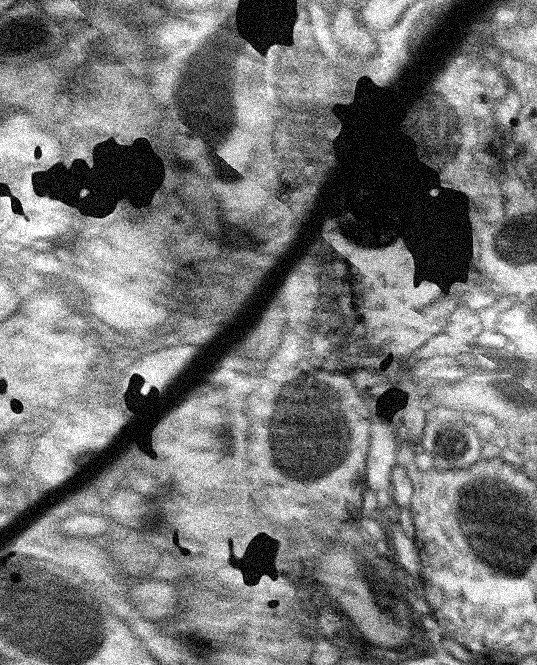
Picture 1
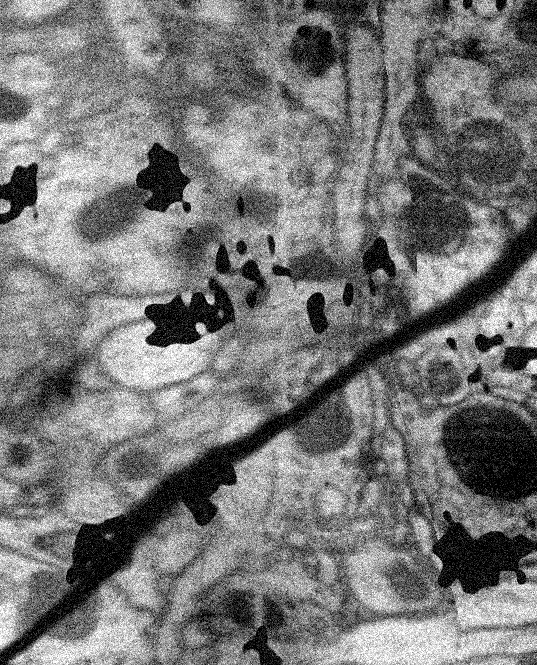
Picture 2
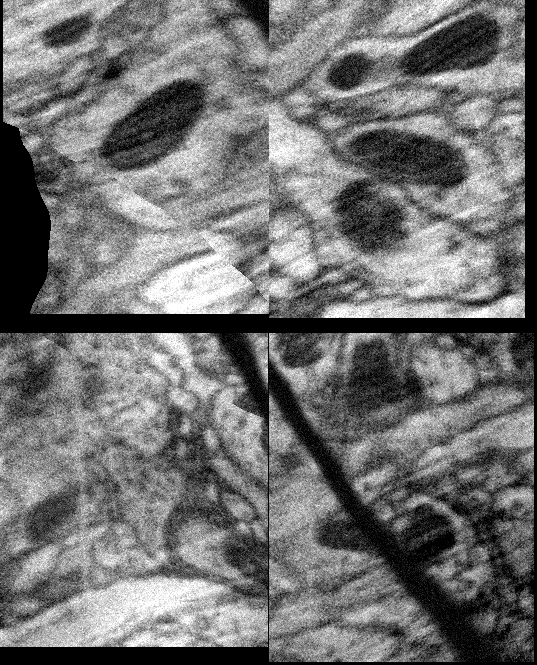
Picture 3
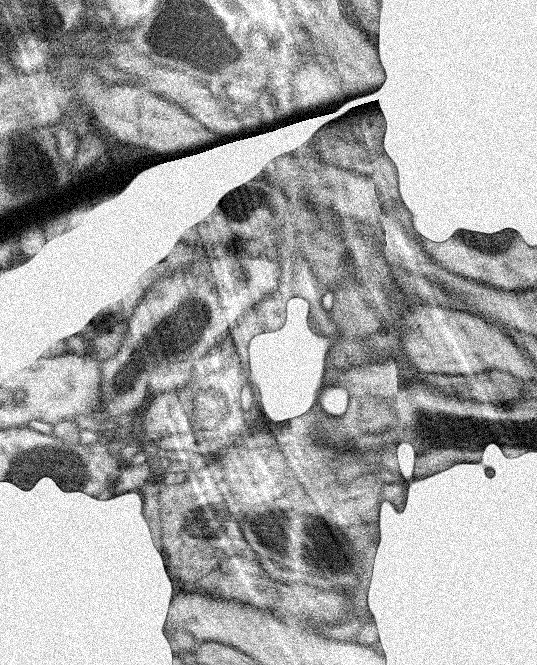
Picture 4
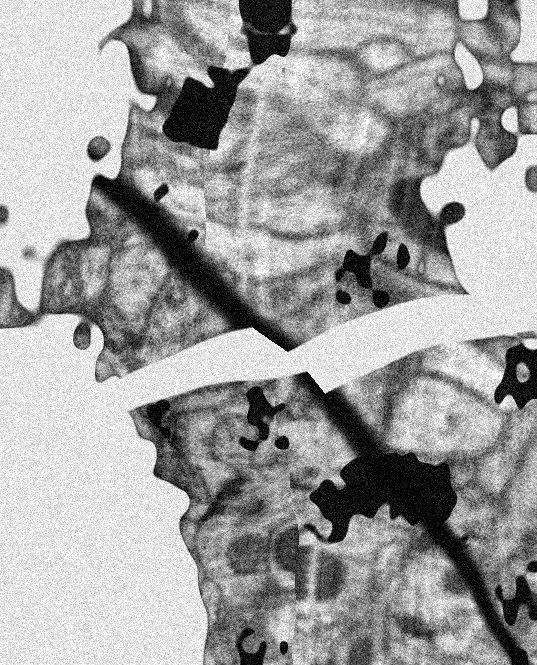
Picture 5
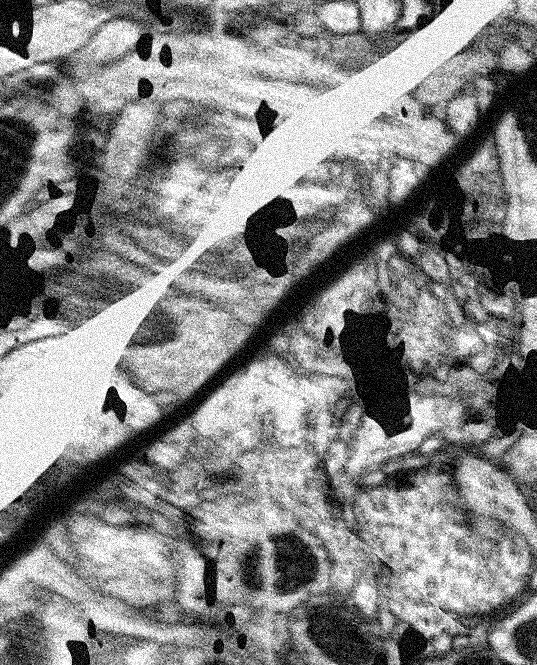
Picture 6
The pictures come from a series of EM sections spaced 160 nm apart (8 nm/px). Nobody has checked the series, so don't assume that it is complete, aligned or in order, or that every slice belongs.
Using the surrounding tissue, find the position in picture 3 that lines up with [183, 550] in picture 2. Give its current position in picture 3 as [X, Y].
[20, 531]

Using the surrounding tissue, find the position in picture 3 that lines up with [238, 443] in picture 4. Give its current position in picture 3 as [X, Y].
[125, 396]

